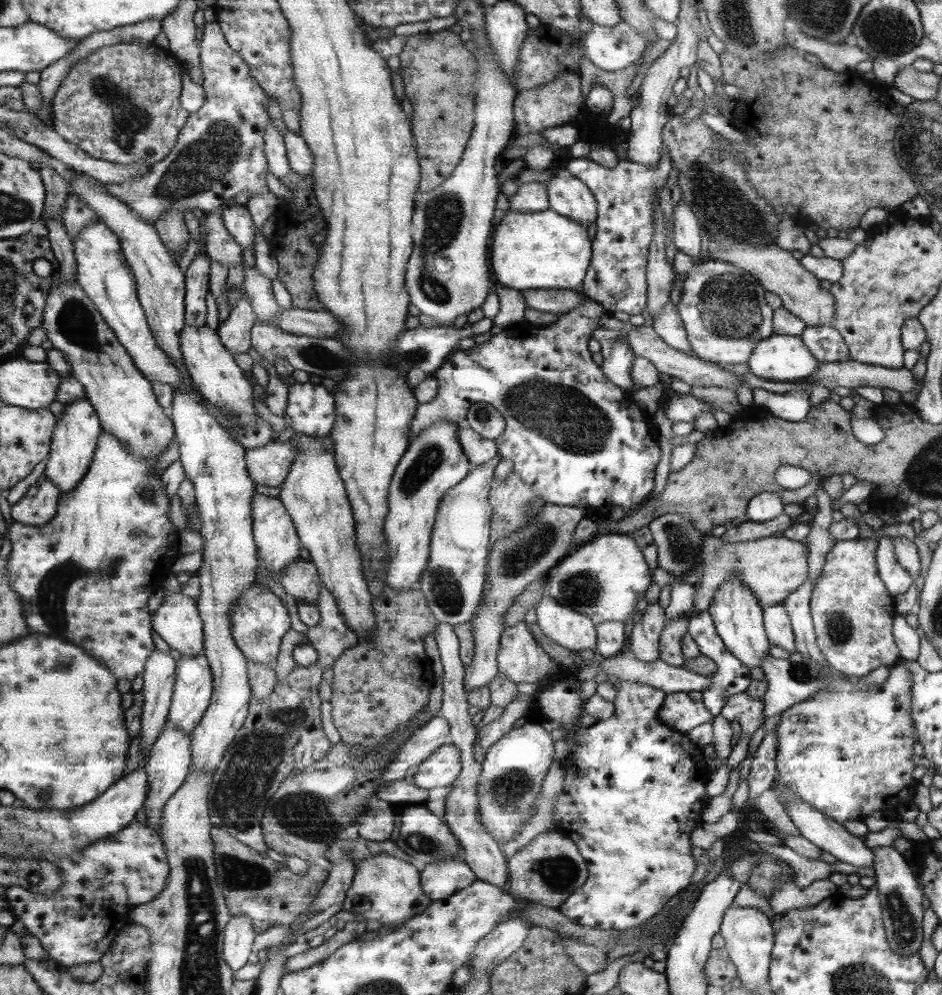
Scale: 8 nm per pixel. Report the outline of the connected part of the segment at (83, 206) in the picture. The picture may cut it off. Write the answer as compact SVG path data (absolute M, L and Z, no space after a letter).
M70 194L68 202L61 210L61 218L68 229L73 241L81 235L81 232L93 222L103 221L100 213L92 206L82 202L76 194Z

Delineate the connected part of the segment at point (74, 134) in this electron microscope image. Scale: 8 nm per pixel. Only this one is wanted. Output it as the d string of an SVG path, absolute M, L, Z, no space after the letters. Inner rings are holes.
M154 42L120 43L104 46L80 61L64 81L55 98L58 132L88 154L121 165L154 164L164 160L175 148L179 134L190 117L183 106L183 74L180 62Z

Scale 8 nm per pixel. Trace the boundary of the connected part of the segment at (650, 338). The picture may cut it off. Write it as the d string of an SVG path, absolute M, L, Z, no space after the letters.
M647 318L645 323L636 328L633 332L625 332L625 341L630 347L630 350L634 353L635 357L647 358L662 374L669 374L671 377L676 377L688 383L691 387L722 387L729 388L737 394L738 386L746 386L742 383L740 375L734 375L729 373L725 369L720 368L718 365L713 363L706 363L706 361L700 359L696 355L686 354L680 352L671 346L668 346L653 327L653 322L650 318Z

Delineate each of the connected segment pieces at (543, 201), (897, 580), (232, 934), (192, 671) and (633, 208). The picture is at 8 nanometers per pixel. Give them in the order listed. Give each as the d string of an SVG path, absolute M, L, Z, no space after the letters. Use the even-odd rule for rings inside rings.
M540 181L521 183L518 192L509 198L510 209L521 213L544 212L551 208L547 184Z
M882 536L878 542L876 549L878 575L893 597L904 594L912 586L914 580L896 560L892 539Z
M232 916L227 924L223 948L224 961L230 964L232 970L240 970L248 964L256 936L257 932L249 917Z
M202 653L194 657L184 657L178 661L175 670L175 694L171 698L171 708L167 722L178 726L186 734L191 735L193 730L203 720L204 713L207 712L213 697L215 685L215 672L210 665L210 659Z
M662 154L655 167L620 160L614 168L596 164L587 157L560 163L594 192L598 200L597 233L587 276L580 290L595 299L608 313L645 314L647 308L647 262L655 233L655 196L666 184L673 166L668 154Z

